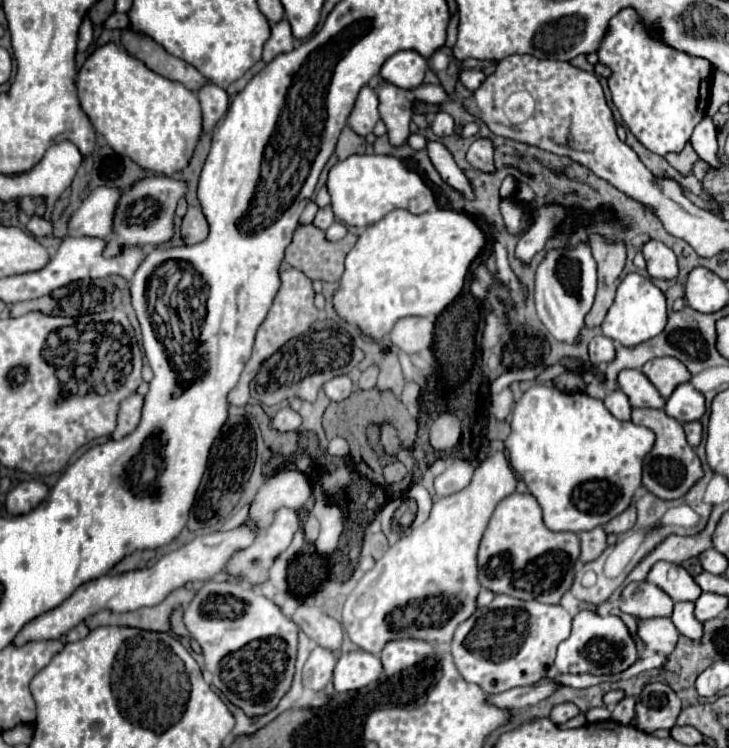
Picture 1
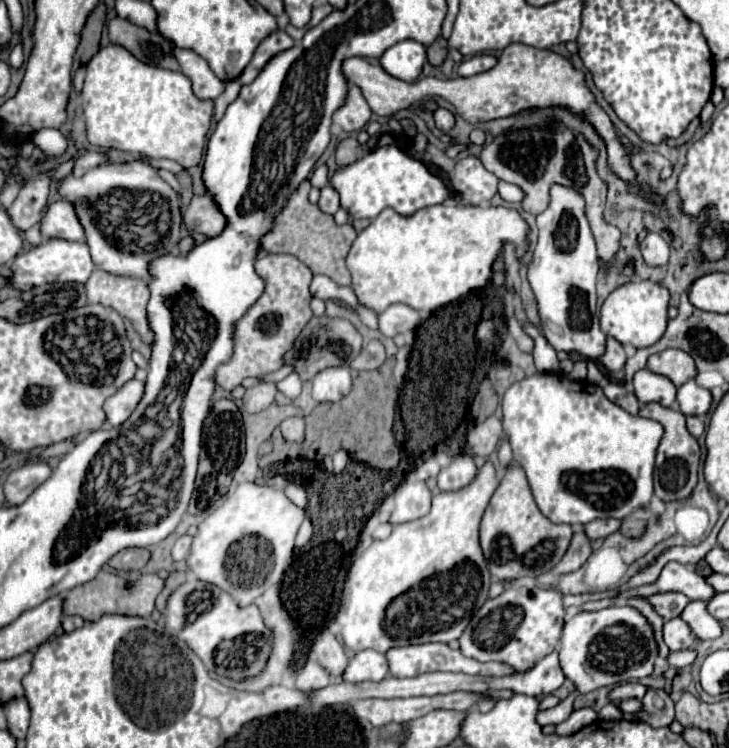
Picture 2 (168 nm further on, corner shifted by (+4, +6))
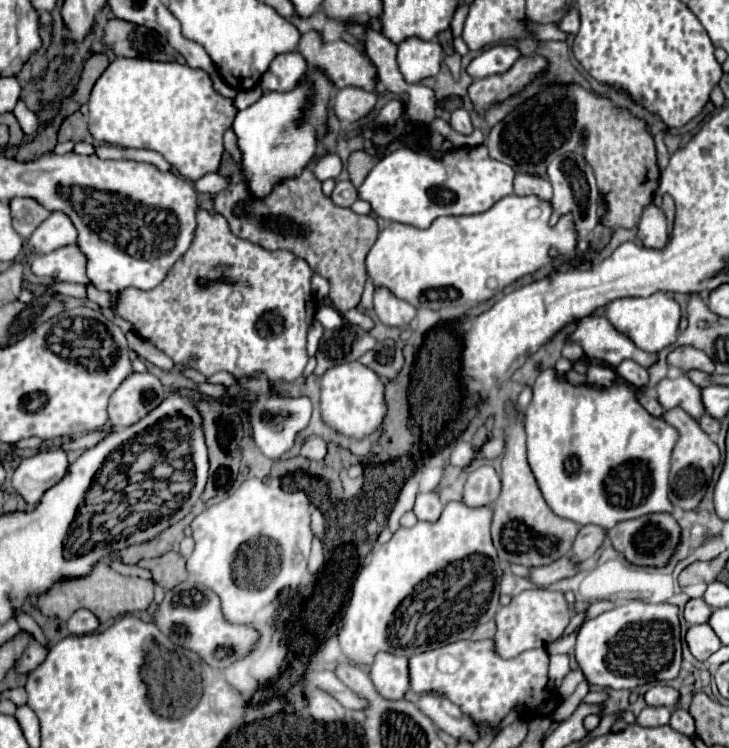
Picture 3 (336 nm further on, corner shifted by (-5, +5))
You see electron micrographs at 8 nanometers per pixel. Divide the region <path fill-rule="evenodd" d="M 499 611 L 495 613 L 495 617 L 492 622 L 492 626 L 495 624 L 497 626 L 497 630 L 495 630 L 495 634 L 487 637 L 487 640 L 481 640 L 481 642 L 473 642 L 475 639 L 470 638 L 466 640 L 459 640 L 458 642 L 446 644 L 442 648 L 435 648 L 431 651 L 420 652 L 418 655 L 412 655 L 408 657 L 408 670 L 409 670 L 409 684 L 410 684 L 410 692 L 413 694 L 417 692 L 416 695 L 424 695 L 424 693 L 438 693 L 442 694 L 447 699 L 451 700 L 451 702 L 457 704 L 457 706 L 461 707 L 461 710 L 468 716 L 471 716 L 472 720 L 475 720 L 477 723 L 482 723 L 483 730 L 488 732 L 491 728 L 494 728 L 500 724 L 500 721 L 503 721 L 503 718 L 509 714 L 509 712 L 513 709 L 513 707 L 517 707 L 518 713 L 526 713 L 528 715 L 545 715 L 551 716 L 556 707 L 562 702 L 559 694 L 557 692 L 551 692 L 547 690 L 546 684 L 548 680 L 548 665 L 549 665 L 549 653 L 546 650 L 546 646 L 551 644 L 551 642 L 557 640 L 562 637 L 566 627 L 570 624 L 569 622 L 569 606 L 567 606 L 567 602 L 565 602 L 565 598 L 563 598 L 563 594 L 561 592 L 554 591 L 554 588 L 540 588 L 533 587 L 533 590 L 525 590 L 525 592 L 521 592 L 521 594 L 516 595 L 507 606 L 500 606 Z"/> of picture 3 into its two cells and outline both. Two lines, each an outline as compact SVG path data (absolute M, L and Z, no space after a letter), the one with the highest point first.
M533 587L533 590L525 590L516 595L507 606L500 607L492 622L497 630L490 637L496 654L505 659L518 657L526 650L546 648L548 644L562 637L570 624L569 606L563 594L554 591L553 587Z
M491 637L481 642L473 642L475 639L459 640L458 642L446 644L442 648L435 648L431 651L420 652L418 655L408 657L409 684L410 692L416 695L424 693L442 694L451 702L461 707L461 710L472 720L482 723L483 730L488 732L503 721L503 718L509 714L513 707L517 707L518 713L528 715L551 716L556 707L562 702L557 692L547 690L549 653L546 648L537 648L526 650L518 657L505 659L498 656L493 649Z

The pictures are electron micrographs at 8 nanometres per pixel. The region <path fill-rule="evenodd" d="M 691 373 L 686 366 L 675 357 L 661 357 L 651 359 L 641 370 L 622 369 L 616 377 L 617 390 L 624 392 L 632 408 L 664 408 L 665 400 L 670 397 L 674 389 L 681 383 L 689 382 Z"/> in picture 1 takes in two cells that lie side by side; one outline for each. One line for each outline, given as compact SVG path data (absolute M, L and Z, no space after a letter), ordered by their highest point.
M675 357L651 359L642 366L641 370L658 390L659 396L665 400L670 397L678 385L689 382L691 377L686 366Z
M622 369L616 377L617 390L624 392L632 408L664 408L665 399L639 369Z

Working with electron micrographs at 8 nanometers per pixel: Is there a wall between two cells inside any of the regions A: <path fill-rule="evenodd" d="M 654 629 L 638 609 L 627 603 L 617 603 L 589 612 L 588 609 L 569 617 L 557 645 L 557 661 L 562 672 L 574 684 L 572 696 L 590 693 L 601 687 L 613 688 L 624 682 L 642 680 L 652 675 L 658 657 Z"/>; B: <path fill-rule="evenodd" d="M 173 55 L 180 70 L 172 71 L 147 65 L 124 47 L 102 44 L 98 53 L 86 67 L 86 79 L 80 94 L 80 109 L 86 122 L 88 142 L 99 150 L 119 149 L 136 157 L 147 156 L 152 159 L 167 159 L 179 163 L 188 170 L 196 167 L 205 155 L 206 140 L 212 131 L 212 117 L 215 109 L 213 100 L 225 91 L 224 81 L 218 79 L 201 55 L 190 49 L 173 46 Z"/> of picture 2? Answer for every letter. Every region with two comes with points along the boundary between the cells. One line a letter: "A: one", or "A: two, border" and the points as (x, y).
A: one
B: two, border (180, 69), (189, 79), (192, 91), (199, 98), (210, 98), (212, 100)

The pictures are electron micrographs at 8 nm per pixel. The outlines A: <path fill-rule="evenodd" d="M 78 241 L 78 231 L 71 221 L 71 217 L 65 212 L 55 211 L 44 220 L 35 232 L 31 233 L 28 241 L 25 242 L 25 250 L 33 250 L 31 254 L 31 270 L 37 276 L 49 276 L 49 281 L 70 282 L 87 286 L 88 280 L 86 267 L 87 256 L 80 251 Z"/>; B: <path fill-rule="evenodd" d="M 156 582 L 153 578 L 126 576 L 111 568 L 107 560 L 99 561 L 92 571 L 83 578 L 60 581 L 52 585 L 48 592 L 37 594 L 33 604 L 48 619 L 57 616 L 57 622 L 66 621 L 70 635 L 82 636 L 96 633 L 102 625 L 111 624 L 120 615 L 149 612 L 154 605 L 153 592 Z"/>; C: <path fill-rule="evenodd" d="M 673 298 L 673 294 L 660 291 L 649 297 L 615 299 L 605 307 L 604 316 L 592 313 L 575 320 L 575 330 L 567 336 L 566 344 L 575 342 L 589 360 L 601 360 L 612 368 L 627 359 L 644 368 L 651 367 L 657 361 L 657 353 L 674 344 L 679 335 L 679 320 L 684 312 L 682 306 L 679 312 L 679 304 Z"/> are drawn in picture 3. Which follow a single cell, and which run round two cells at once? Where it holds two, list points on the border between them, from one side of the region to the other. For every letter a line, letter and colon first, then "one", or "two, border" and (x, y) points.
A: two, border (76, 244), (62, 245), (46, 253), (31, 256)
B: two, border (66, 621), (78, 609), (85, 608), (96, 617), (101, 625)
C: two, border (603, 317), (638, 347), (655, 355)

